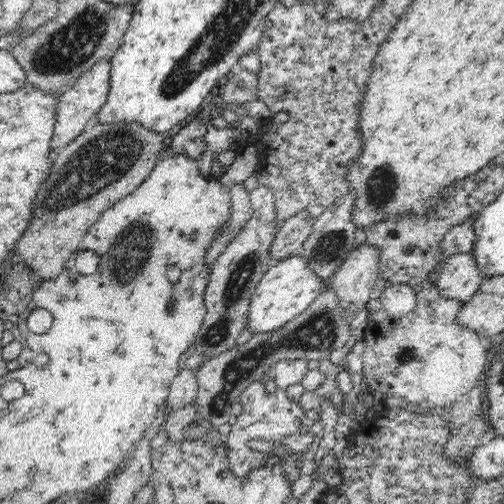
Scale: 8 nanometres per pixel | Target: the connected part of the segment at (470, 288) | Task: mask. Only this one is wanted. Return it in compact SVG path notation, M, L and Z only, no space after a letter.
M474 250L452 253L442 262L442 271L437 281L438 288L446 295L468 302L488 276L478 267Z

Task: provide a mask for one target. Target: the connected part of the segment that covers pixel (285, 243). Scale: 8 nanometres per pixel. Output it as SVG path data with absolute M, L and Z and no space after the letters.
M302 209L283 221L282 226L277 228L276 240L270 248L272 260L277 262L287 256L302 255L304 242L314 232L315 219L307 209Z

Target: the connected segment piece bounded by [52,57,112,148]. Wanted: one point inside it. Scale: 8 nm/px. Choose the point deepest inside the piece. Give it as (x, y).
(78, 104)

